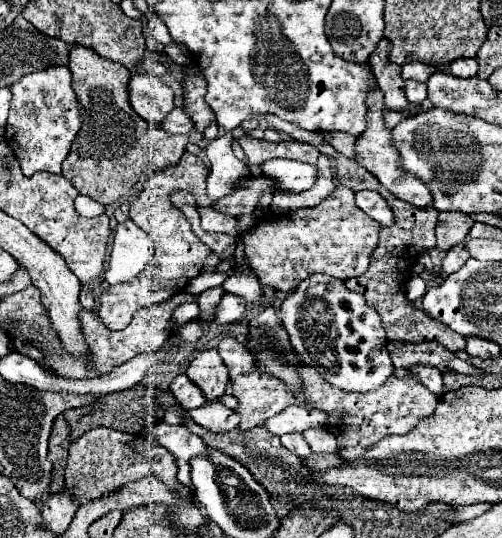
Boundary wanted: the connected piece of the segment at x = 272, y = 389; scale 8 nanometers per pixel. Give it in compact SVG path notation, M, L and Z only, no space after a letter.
M229 336L223 338L221 344L217 346L217 350L219 350L225 366L229 368L229 378L231 378L231 384L233 384L233 396L239 402L237 408L235 408L235 412L241 416L239 430L247 432L247 430L253 430L255 426L263 426L269 416L275 416L275 414L283 412L287 406L299 402L299 398L293 394L293 390L287 388L281 378L263 372L257 366L255 356L235 338L229 338Z

